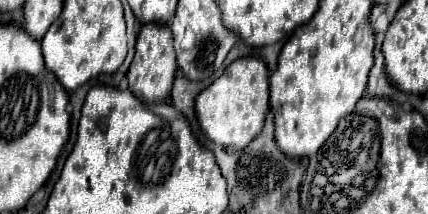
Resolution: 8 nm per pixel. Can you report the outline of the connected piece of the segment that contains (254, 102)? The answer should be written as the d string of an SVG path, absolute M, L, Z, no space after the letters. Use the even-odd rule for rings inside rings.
M238 58L224 70L224 74L218 80L214 80L208 88L204 88L196 96L196 118L204 136L224 148L234 150L246 148L264 126L264 116L268 112L268 76L270 74L262 58Z

